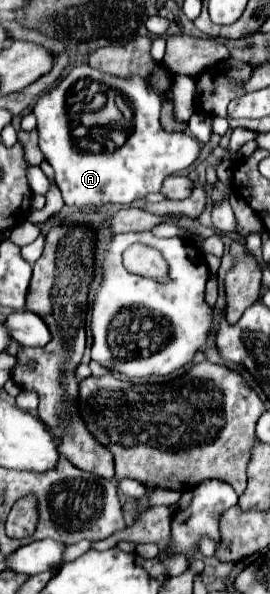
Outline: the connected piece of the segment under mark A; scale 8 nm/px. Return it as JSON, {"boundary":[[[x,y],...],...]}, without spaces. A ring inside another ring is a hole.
{"boundary":[[[88,63],[70,71],[56,87],[38,97],[34,115],[38,119],[40,151],[54,167],[56,183],[62,191],[64,203],[74,207],[104,205],[104,203],[132,203],[150,193],[158,193],[168,175],[188,169],[200,155],[200,143],[186,133],[166,133],[160,127],[160,97],[140,77],[118,79],[92,69]]]}

